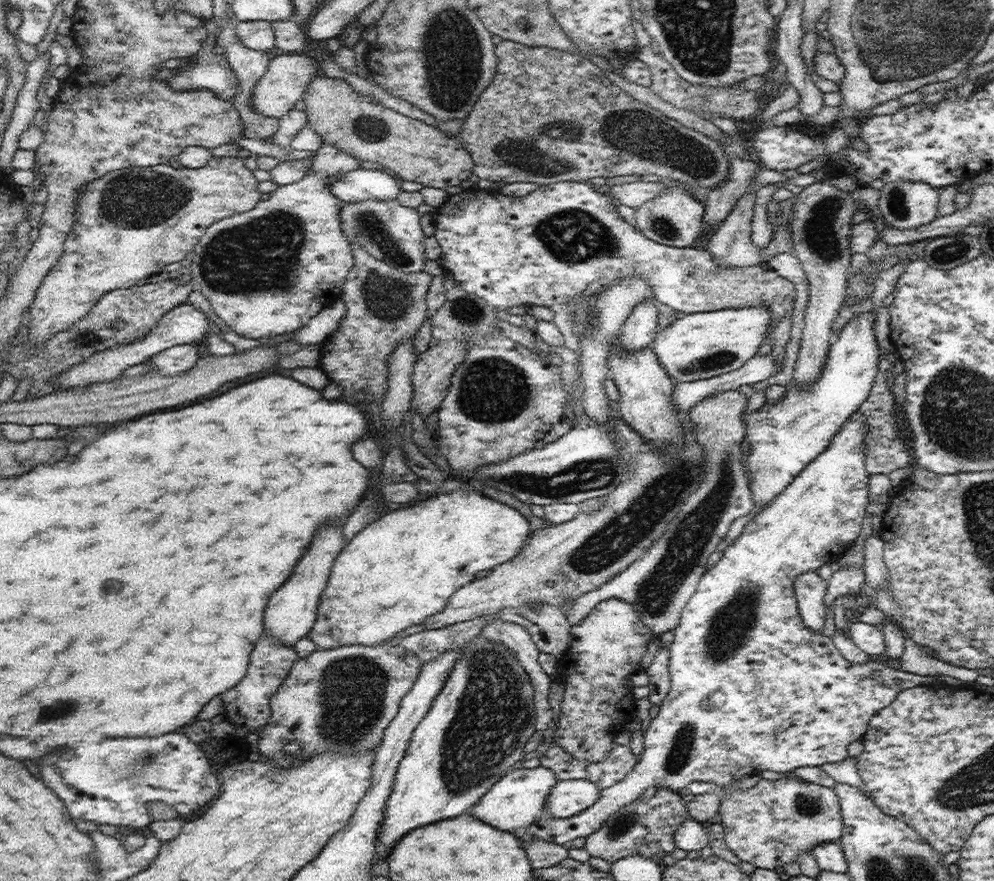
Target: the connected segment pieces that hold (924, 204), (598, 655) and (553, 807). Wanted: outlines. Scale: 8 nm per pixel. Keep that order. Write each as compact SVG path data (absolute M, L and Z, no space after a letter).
M896 181L881 188L878 208L890 227L908 230L932 222L938 205L939 188L922 181Z
M618 599L601 601L580 624L572 624L570 631L570 658L576 664L562 664L559 674L566 674L566 696L561 705L560 719L554 728L553 746L564 747L575 759L597 763L605 759L614 747L614 739L636 717L632 690L624 685L631 675L642 671L640 662L648 643L654 640L653 632L642 622L634 608Z
M559 780L547 796L544 813L556 818L578 816L600 798L600 791L589 780Z

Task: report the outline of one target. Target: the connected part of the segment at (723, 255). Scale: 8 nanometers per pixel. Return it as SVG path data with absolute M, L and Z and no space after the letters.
M758 161L759 170L753 176L749 191L745 192L736 203L734 210L726 217L726 220L721 222L707 241L707 250L712 253L714 262L722 267L748 267L761 265L762 258L760 256L760 248L758 248L751 239L751 223L753 222L753 212L755 209L756 191L764 185L772 185L782 183L786 180L786 174L783 171L775 171L763 166L763 163Z

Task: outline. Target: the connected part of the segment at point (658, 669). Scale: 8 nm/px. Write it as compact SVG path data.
M669 647L657 650L651 665L647 668L649 678L649 695L647 698L651 704L659 704L666 698L671 687L671 676L669 673L670 651Z

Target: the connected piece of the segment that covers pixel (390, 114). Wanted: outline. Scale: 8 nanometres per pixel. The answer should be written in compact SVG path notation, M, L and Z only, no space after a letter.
M323 75L311 78L303 101L306 104L305 113L308 123L314 132L319 134L321 140L333 144L343 152L350 153L361 162L378 162L383 168L390 168L392 172L396 172L403 180L413 180L423 186L441 189L450 186L459 189L460 184L473 174L474 161L457 137L448 137L444 131L440 131L433 125L381 106L374 98L358 92L344 79Z

